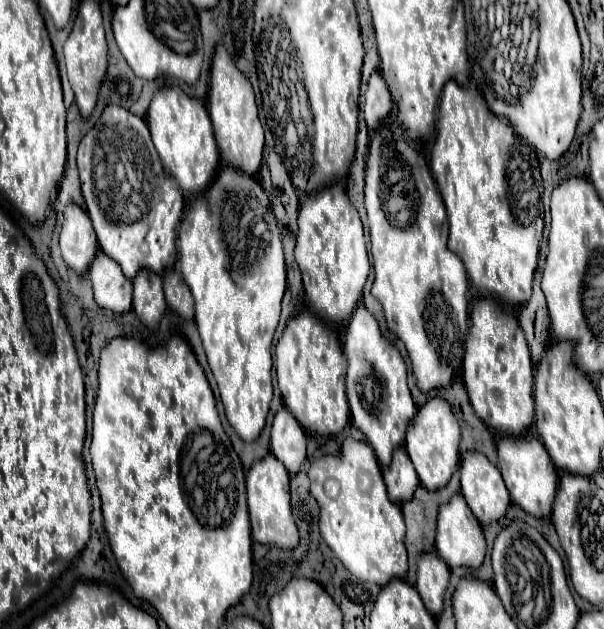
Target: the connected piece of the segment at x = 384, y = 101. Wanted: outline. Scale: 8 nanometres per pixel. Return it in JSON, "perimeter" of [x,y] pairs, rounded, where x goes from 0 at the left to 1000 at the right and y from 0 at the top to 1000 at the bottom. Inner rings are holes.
{"perimeter":[[[619,116],[606,138],[606,170],[603,170],[603,189],[609,199],[609,215],[619,215],[629,202],[629,196],[649,180],[649,157],[642,148],[642,138],[629,116]]]}

